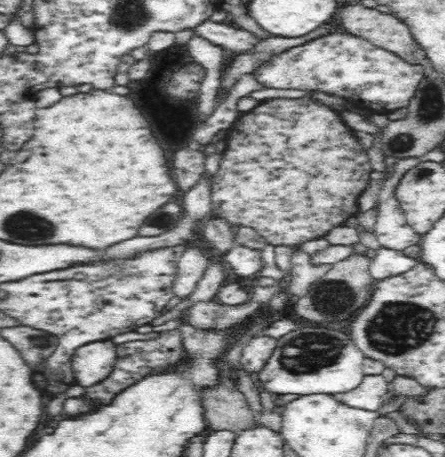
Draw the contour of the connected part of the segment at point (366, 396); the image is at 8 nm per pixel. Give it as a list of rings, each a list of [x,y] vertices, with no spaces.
[[[364,375],[363,381],[347,393],[336,393],[334,398],[348,407],[377,412],[386,403],[391,384],[381,375]]]

